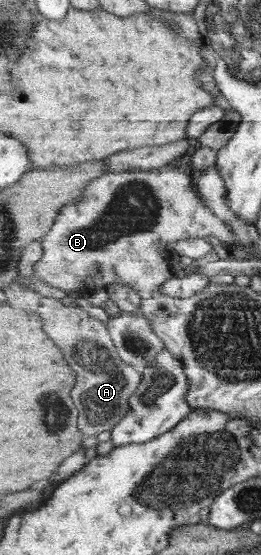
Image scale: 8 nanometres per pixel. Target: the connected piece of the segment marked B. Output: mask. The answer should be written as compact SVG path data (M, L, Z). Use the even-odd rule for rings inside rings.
M164 166L150 170L134 170L124 171L124 173L106 173L92 180L80 194L80 198L76 202L65 205L61 209L61 213L56 218L55 225L46 234L46 237L41 241L43 247L43 258L36 263L35 277L48 283L50 286L58 289L59 294L64 290L68 291L84 291L84 293L96 293L96 289L108 289L110 285L118 283L118 285L130 285L132 289L136 289L143 299L150 299L158 296L162 289L162 285L173 275L172 270L172 253L173 247L177 241L186 240L189 238L198 239L216 236L225 242L225 245L239 245L239 237L234 232L233 227L228 226L222 219L219 219L215 214L212 214L206 207L206 203L202 201L194 183L195 175L186 175L183 170L175 167Z

